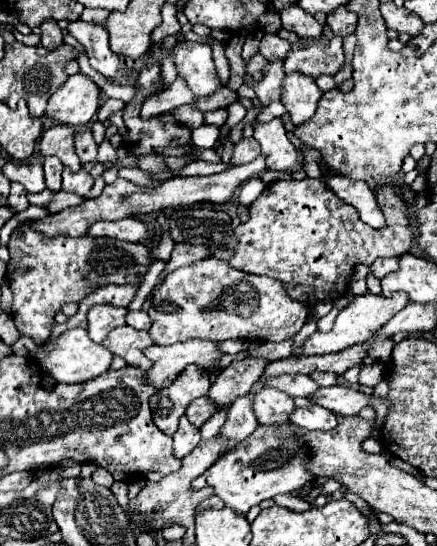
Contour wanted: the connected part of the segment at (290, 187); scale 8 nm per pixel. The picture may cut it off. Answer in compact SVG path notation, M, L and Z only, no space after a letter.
M302 179L302 181L274 181L270 183L262 193L260 197L250 205L250 217L246 223L240 223L236 229L234 229L234 235L238 237L238 247L236 247L236 253L234 257L230 259L230 265L238 271L246 271L246 273L252 273L252 275L266 275L266 277L272 277L272 279L278 279L284 287L286 287L286 293L294 299L294 301L300 301L304 305L316 305L316 303L324 303L324 301L336 301L338 297L346 295L348 291L348 283L350 283L350 277L354 273L354 267L358 263L362 265L372 265L376 257L402 257L404 253L410 251L410 245L412 245L412 239L414 239L414 231L410 229L410 219L406 217L408 213L408 205L404 203L402 199L402 191L394 185L382 185L382 187L376 187L376 199L378 199L378 207L382 207L382 215L386 219L386 227L382 229L374 229L370 225L366 225L364 221L360 221L358 217L358 211L354 211L354 207L350 207L348 203L342 203L342 199L338 199L322 181L318 179Z

